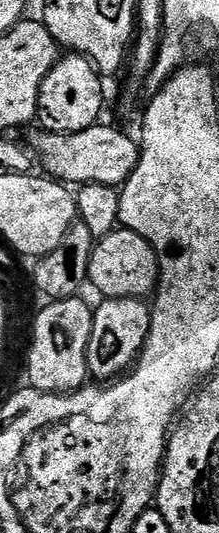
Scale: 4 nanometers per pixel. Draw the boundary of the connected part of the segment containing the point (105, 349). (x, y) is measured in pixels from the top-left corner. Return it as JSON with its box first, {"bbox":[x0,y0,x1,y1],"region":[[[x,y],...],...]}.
{"bbox":[86,298,151,381],"region":[[[103,298],[99,307],[93,308],[92,337],[88,341],[86,369],[98,381],[113,381],[129,372],[138,362],[150,332],[151,304],[145,298]]]}

